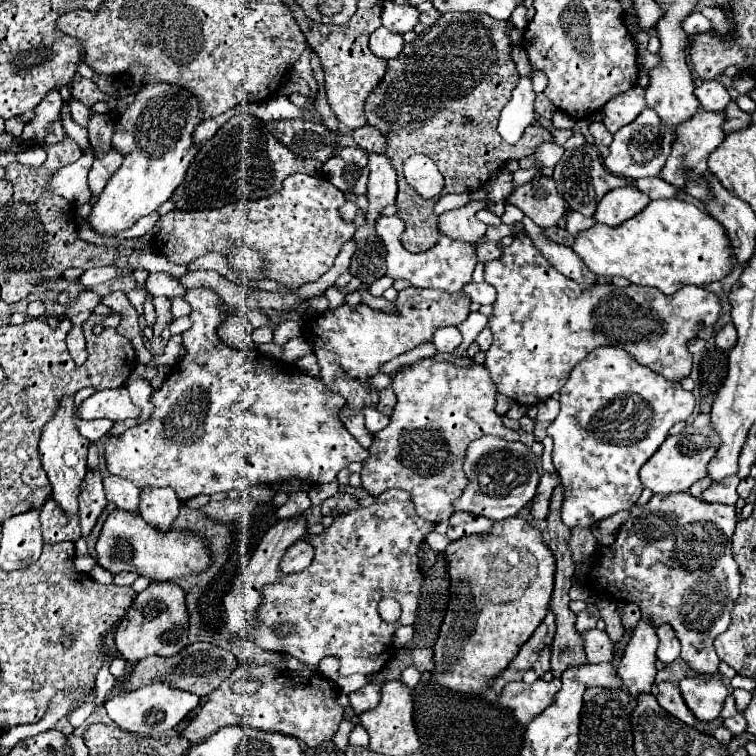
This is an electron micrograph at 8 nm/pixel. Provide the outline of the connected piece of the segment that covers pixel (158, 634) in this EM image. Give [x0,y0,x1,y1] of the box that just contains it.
[115,581,187,663]

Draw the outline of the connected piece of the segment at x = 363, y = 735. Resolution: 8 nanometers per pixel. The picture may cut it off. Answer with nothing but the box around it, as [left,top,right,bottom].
[349,723,369,745]

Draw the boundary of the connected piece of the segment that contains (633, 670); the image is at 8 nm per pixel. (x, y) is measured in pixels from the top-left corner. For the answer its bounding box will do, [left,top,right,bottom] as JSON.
[617,617,659,695]

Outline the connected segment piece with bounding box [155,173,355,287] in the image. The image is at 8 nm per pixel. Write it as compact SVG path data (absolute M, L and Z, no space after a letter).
M295 173L285 179L281 191L257 201L237 201L211 211L169 211L167 215L161 217L161 231L155 239L155 249L159 249L169 261L187 265L199 255L209 251L227 253L235 243L249 245L269 261L267 265L269 279L285 283L287 287L301 287L303 283L317 281L323 273L327 273L333 267L333 261L339 255L343 243L349 241L351 235L355 233L355 225L347 225L339 217L337 209L343 203L345 203L345 195L337 187L333 187L329 179L325 179L325 175L321 177L321 175Z

